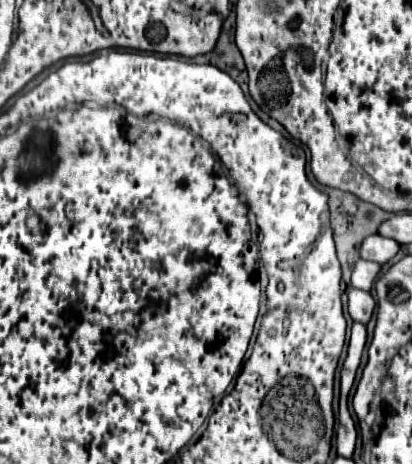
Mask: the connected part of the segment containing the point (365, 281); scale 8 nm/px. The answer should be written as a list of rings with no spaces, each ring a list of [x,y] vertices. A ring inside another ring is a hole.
[[[358,260],[354,270],[352,270],[352,280],[350,284],[354,288],[360,288],[360,290],[370,290],[372,288],[372,282],[376,280],[380,272],[380,266],[376,262],[370,262],[370,260]]]

